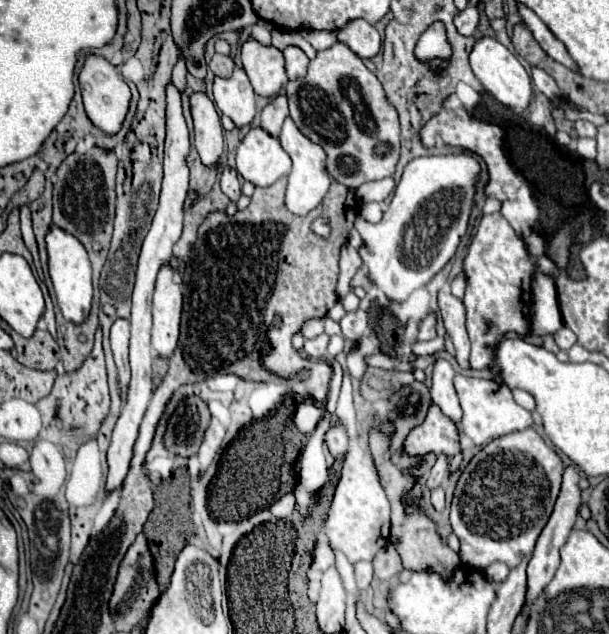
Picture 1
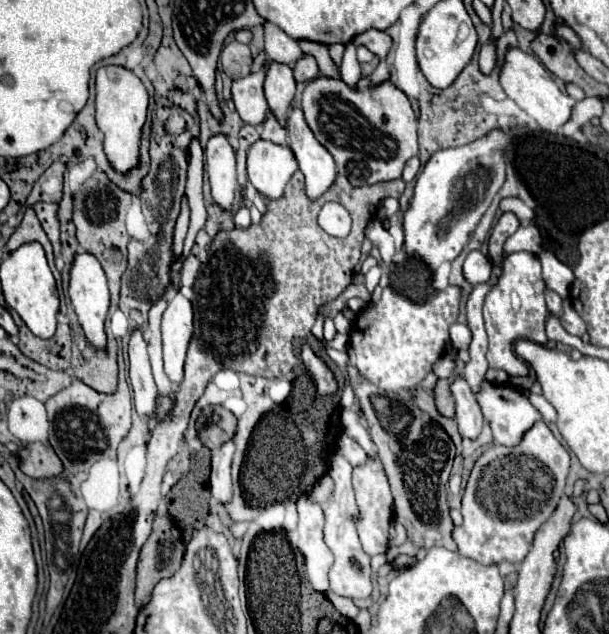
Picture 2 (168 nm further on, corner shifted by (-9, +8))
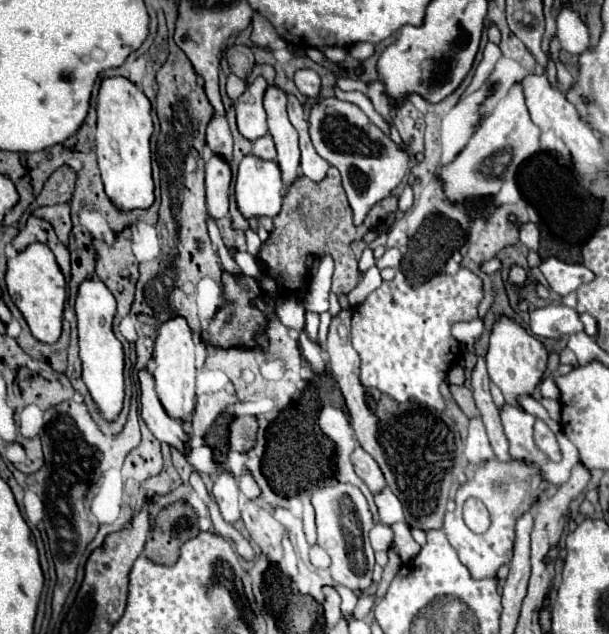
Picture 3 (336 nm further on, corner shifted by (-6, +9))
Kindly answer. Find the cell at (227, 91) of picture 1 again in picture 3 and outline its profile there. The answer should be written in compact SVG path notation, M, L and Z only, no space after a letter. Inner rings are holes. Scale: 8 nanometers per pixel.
M256 77L252 85L236 99L236 123L242 137L248 141L256 141L268 133L266 127L266 111L262 107L262 99L268 83L264 77Z

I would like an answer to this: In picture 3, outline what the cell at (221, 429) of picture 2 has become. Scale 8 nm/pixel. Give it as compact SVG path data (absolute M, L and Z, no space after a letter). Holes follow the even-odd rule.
M234 417L230 425L230 449L234 451L248 451L256 443L256 417Z

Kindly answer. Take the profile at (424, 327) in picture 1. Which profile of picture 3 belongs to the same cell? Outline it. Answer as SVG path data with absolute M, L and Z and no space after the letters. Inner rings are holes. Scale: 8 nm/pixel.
M460 267L456 275L434 275L420 287L408 285L402 271L398 271L392 281L382 281L382 285L374 289L366 297L366 301L354 309L352 317L352 345L362 359L360 383L364 387L374 387L382 391L400 403L414 397L436 409L444 409L446 405L440 395L440 385L446 381L450 367L462 357L460 343L452 337L450 327L458 321L478 319L478 305L482 297L482 279L466 267Z

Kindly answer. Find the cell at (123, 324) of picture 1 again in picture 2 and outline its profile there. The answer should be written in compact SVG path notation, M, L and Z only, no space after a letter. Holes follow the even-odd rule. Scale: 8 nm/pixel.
M135 330L129 338L129 380L133 386L133 400L137 412L149 418L153 414L157 386L151 374L147 342L139 330Z

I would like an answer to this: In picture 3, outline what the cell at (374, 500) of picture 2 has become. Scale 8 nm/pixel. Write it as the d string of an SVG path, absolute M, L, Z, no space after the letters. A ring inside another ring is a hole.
M376 525L372 531L370 531L370 543L372 543L372 549L374 551L388 551L390 549L390 543L392 543L392 529L388 525Z

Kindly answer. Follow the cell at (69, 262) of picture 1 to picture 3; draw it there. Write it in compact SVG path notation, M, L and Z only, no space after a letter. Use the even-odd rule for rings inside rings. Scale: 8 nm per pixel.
M100 279L84 281L76 297L76 317L78 317L78 345L82 359L82 381L86 383L94 403L98 405L100 417L104 421L116 421L124 405L124 349L112 331L112 321L116 315L116 299L110 289Z

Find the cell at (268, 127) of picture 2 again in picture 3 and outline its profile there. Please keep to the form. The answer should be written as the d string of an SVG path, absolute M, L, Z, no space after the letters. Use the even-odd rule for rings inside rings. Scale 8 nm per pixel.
M270 135L260 137L252 143L252 153L264 161L276 161L276 149L274 149L274 141Z

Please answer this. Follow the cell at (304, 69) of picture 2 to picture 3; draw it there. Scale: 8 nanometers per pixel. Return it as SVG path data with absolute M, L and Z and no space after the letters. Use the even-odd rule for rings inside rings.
M302 69L302 71L296 71L294 75L294 81L296 81L296 87L298 91L304 95L304 97L318 97L320 95L320 77L316 71L312 69Z

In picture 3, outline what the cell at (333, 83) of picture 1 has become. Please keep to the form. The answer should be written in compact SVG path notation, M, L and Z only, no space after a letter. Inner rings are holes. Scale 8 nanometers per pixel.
M336 97L320 99L314 105L310 113L310 137L316 153L340 171L356 225L362 225L376 203L394 193L410 169L406 149L400 149L390 137L372 125L360 107Z

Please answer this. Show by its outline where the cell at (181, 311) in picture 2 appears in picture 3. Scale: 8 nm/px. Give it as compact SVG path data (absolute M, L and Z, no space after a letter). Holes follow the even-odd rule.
M174 317L158 329L154 361L156 361L156 369L152 375L164 411L176 421L192 421L196 409L196 347L194 347L192 331L182 317Z

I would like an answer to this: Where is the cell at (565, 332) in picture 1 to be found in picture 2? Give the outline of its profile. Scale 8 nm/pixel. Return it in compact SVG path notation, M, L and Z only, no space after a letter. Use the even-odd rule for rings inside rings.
M565 300L565 304L563 304L561 324L563 324L563 328L565 328L569 334L575 334L575 336L583 336L583 334L585 334L585 322L583 322L581 316L573 310L573 306L571 306L569 300Z

